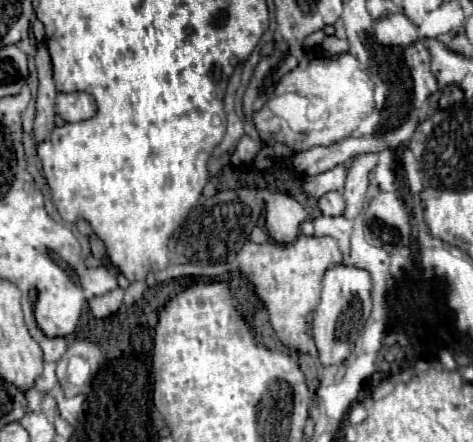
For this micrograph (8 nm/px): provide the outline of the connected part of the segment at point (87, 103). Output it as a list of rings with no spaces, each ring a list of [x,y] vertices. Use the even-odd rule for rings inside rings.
[[[59,93],[55,99],[55,111],[65,123],[85,121],[95,115],[95,103],[89,93]]]

